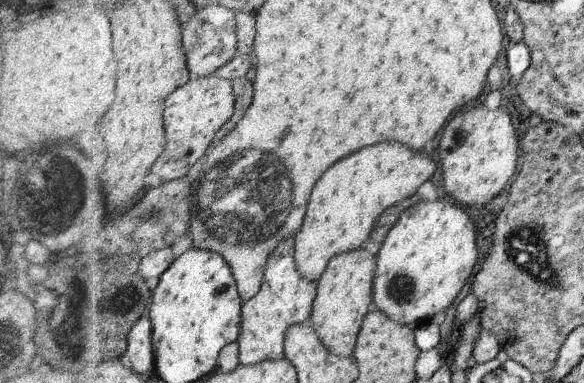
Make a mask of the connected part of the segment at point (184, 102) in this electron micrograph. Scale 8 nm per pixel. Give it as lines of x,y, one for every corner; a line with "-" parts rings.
218,74
191,80
186,86
180,87
168,99
166,119
169,143
160,160
155,164
154,173
162,179
173,181
184,178
192,172
192,168
201,164
216,140
218,132
232,120
236,114
236,90
230,79

